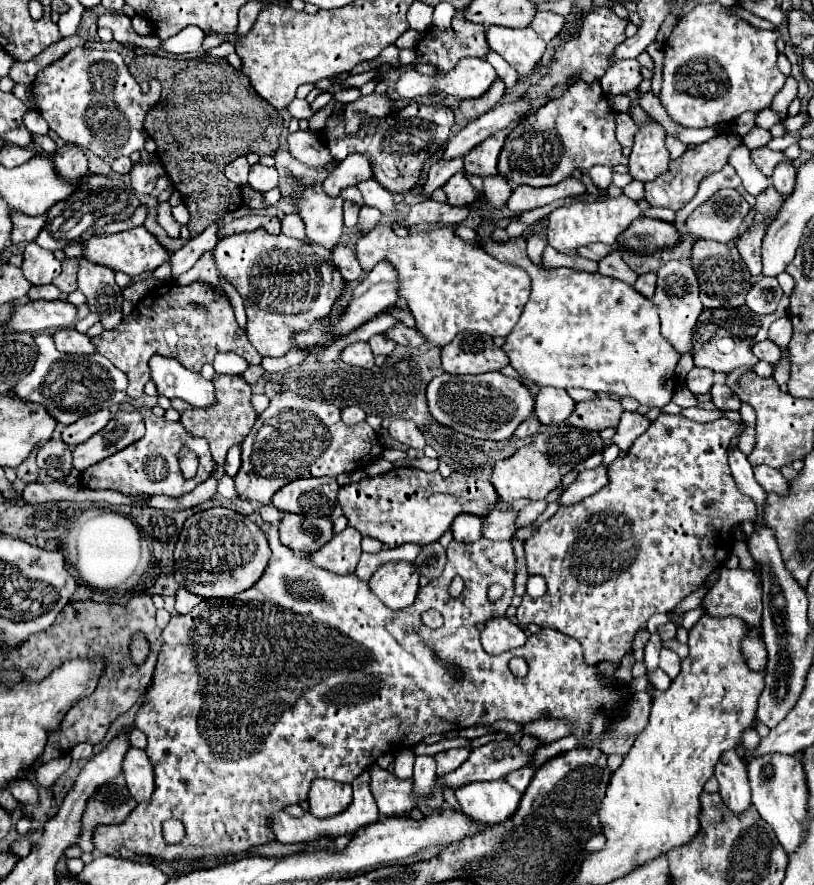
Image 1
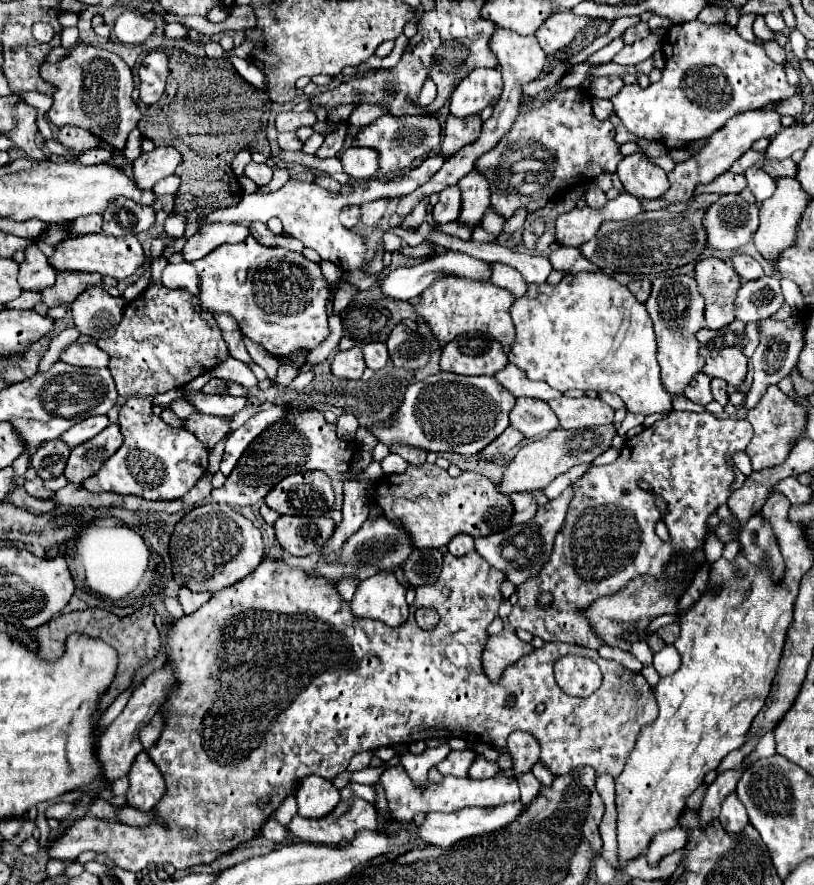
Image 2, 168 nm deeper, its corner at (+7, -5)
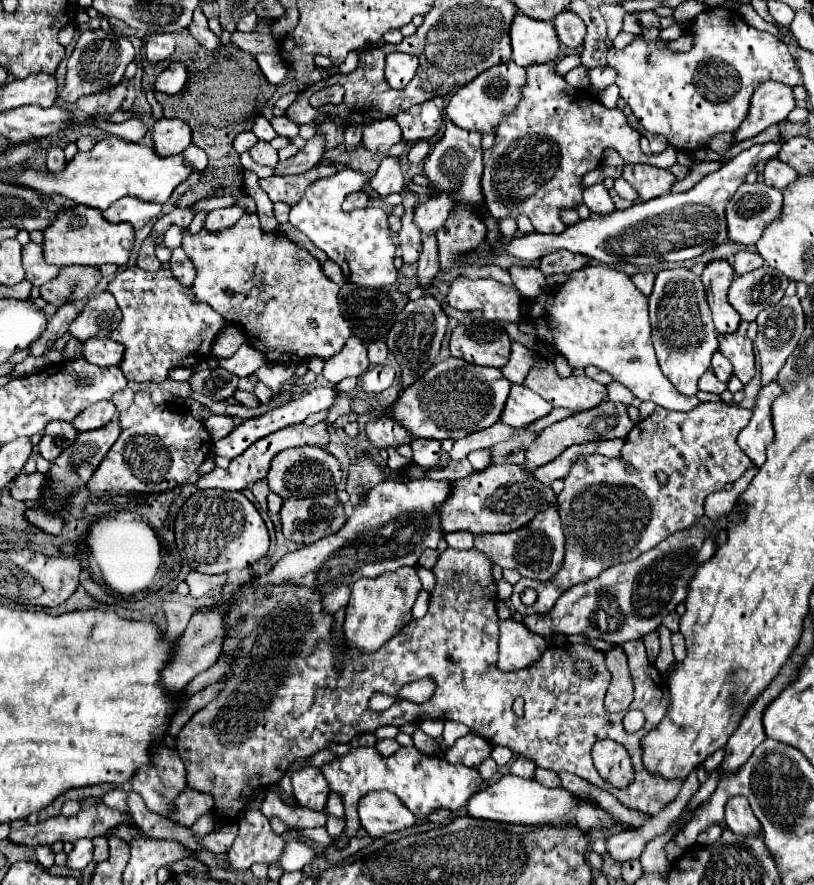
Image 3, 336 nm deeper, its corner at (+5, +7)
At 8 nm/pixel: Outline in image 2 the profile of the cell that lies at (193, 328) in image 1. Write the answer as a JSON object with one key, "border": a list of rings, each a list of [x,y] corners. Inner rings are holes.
{"border":[[[155,279],[147,291],[129,301],[113,337],[97,341],[111,361],[109,371],[121,397],[153,397],[187,385],[229,357],[227,343],[211,313],[197,311],[197,297],[167,289]]]}

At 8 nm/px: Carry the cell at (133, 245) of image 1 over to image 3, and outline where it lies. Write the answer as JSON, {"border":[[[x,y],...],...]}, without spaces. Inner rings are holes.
{"border":[[[77,205],[73,209],[67,209],[57,217],[57,221],[45,229],[45,241],[43,241],[43,255],[49,265],[65,267],[65,265],[103,265],[113,263],[117,267],[125,265],[129,261],[131,249],[135,241],[135,229],[129,223],[117,223],[111,225],[103,219],[97,209],[85,209],[83,205]]]}

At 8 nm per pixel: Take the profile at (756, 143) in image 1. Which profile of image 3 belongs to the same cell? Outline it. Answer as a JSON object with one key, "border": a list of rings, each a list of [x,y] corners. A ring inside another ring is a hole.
{"border":[[[773,125],[773,127],[767,127],[765,131],[761,131],[759,135],[755,135],[753,139],[751,139],[751,145],[755,145],[755,143],[765,143],[765,141],[775,141],[779,137],[779,129],[777,129],[777,125]]]}

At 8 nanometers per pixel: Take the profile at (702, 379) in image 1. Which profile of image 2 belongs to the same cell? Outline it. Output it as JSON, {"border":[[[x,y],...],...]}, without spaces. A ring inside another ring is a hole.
{"border":[[[699,373],[699,377],[693,377],[693,381],[687,385],[685,389],[685,397],[691,399],[693,403],[701,403],[701,405],[707,405],[713,401],[713,395],[711,395],[711,377],[707,377],[705,373]]]}

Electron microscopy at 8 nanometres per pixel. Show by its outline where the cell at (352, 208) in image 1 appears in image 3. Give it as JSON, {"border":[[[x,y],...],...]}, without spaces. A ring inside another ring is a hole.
{"border":[[[359,191],[359,193],[351,193],[351,195],[347,195],[347,197],[345,197],[343,209],[345,209],[345,211],[363,209],[363,207],[367,207],[367,203],[369,203],[369,195],[367,195],[367,193],[363,193],[363,191]]]}

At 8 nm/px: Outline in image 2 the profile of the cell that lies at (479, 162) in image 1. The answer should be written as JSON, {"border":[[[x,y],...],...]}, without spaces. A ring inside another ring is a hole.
{"border":[[[471,171],[467,177],[459,181],[461,189],[461,213],[457,223],[477,227],[483,219],[483,213],[491,207],[489,203],[489,183],[483,181],[483,175]]]}

